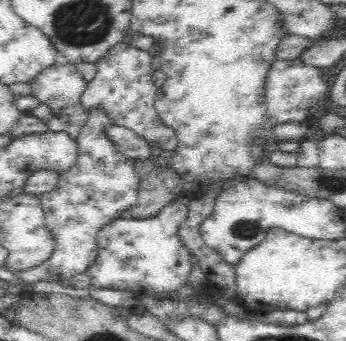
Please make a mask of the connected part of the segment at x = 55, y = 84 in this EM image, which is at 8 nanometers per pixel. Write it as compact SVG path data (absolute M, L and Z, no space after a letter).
M55 62L32 78L30 86L31 96L46 104L55 117L68 116L74 123L87 118L81 102L87 83L75 64Z

